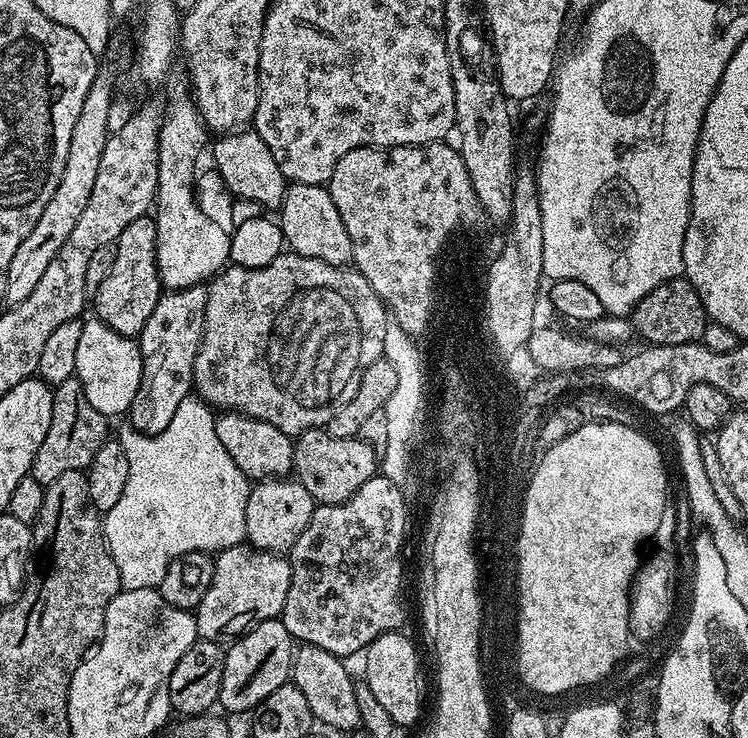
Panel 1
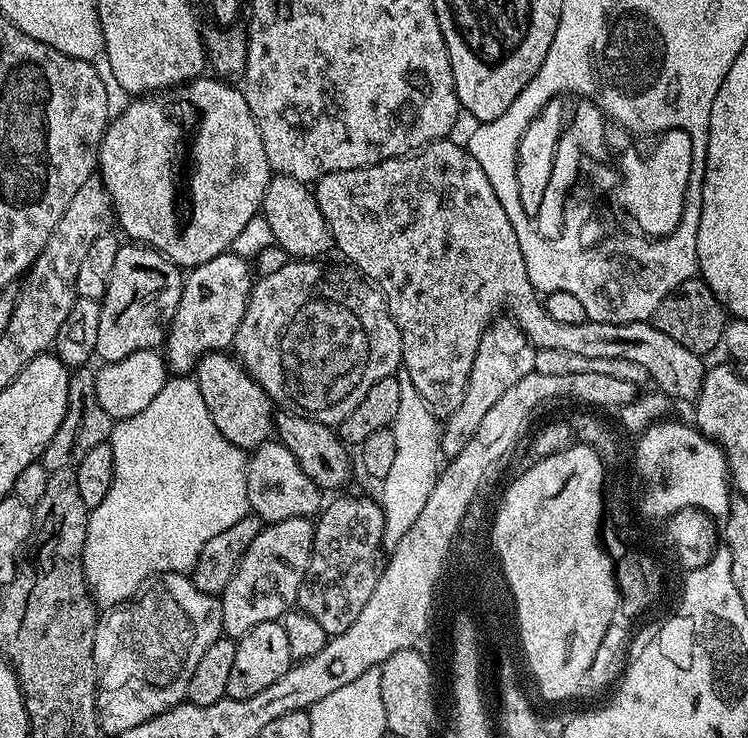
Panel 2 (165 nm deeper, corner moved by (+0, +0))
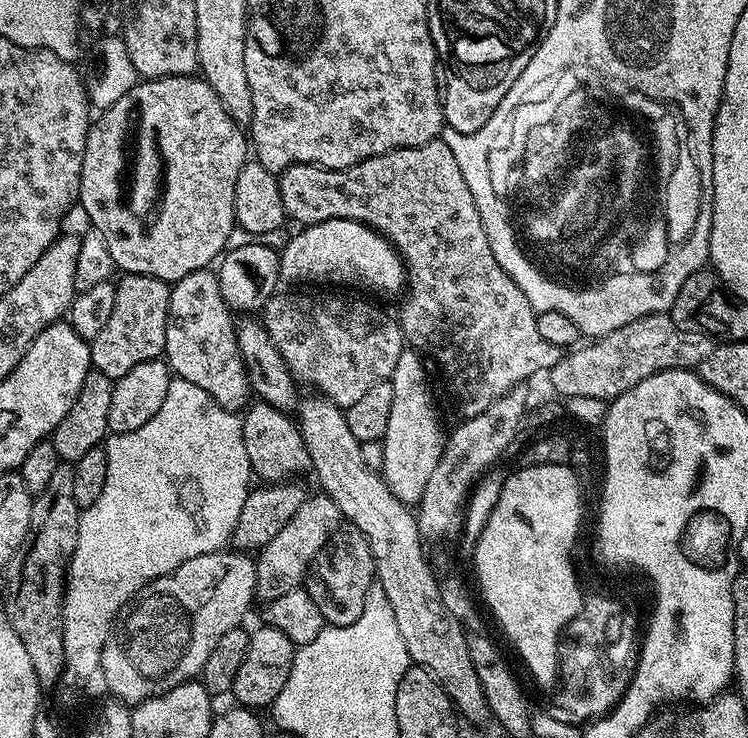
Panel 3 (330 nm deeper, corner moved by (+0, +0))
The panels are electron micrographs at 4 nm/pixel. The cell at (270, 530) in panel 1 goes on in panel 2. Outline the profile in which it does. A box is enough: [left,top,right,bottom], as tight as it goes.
[246,439,322,524]

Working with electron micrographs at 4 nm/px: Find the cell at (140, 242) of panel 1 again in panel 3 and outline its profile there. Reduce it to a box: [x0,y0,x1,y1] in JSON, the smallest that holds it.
[90,274,172,382]

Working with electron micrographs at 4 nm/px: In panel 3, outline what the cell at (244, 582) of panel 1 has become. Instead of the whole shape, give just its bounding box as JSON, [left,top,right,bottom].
[256,495,342,602]

